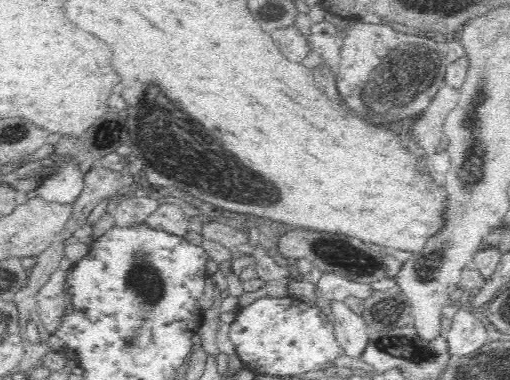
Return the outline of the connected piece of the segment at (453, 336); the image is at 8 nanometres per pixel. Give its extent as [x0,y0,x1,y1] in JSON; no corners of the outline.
[445,308,489,364]

